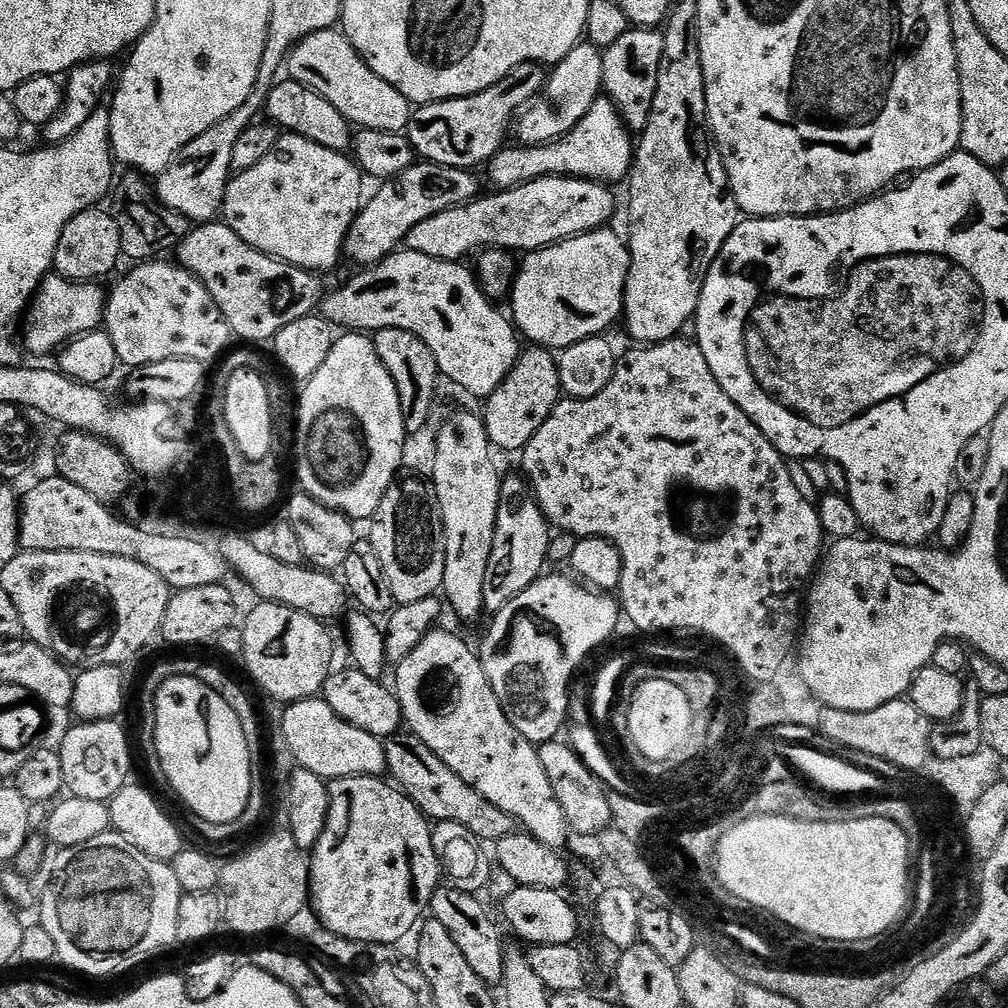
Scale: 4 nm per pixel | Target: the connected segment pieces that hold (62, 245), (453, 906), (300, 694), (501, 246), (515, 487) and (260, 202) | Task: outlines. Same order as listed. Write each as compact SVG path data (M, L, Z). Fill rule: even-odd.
M100 206L87 208L66 222L66 230L58 238L58 250L54 250L55 275L73 282L100 282L115 270L116 263L122 260L122 234L111 211L102 209Z
M441 886L432 895L430 905L431 919L442 922L446 926L450 938L462 950L462 955L466 957L466 962L470 962L474 974L478 974L489 984L496 986L504 979L504 954L506 943L500 937L500 928L492 921L490 913L484 909L484 904L471 892L463 892L451 886Z
M260 602L252 614L242 620L245 636L245 646L242 661L248 667L250 675L256 679L256 684L273 701L285 705L295 704L298 700L311 700L323 693L332 672L333 633L328 633L323 623L310 614L302 614L285 604L270 604Z
M577 176L538 178L517 188L493 191L493 196L481 195L469 204L442 210L442 214L418 222L418 226L410 230L406 248L430 258L457 262L481 250L507 250L513 254L536 252L571 236L605 227L616 212L616 196L612 192L615 191L609 185Z
M505 475L501 479L500 505L497 510L496 529L494 530L493 550L490 551L489 569L486 570L484 612L495 614L506 606L522 590L526 590L535 580L539 580L545 571L544 563L548 560L548 532L550 525L540 509L540 504L532 494L532 489L523 475Z
M284 134L258 166L237 172L229 179L222 220L234 230L234 234L238 234L238 238L242 238L242 242L254 246L259 252L276 260L285 260L293 269L304 268L308 272L323 274L339 262L350 226L360 213L360 176L361 169L345 153L318 146L318 142L310 142L310 138Z

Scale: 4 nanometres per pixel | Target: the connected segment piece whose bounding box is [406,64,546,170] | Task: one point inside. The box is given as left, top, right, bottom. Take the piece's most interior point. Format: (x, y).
(467, 131)

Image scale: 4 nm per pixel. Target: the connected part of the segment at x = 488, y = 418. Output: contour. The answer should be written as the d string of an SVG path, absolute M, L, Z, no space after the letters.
M528 346L523 349L520 359L510 374L487 397L488 404L482 411L486 434L493 449L519 453L538 434L542 422L562 399L560 387L560 365L557 357L547 348Z

